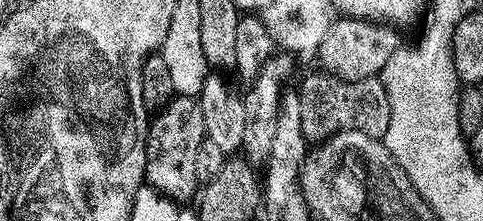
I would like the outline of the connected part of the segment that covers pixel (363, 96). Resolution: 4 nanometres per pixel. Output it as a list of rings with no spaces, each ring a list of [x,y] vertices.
[[[326,70],[311,72],[297,84],[301,102],[301,130],[309,142],[322,142],[345,126],[358,126],[365,134],[381,138],[389,130],[389,94],[379,76],[342,80]]]

